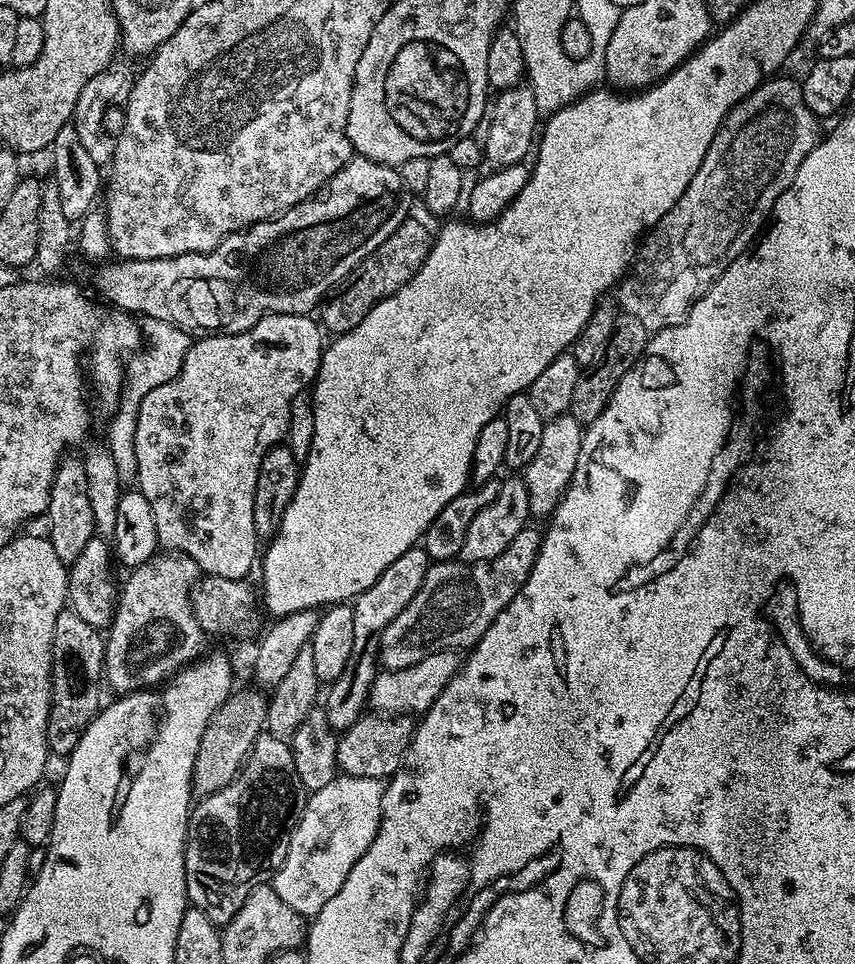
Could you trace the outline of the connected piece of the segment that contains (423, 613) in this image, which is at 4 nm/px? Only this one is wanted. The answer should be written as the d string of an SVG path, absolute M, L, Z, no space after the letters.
M526 526L493 560L477 564L448 560L445 564L433 563L414 598L402 614L398 614L379 633L378 660L385 669L405 668L431 652L467 649L479 640L490 622L509 604L536 561L542 539L541 529Z

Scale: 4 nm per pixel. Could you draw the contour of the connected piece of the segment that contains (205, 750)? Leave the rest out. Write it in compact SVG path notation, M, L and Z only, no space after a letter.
M233 691L227 702L210 718L198 746L198 754L192 771L192 795L203 798L222 790L236 777L241 764L248 757L252 743L259 737L268 723L269 697L260 692Z

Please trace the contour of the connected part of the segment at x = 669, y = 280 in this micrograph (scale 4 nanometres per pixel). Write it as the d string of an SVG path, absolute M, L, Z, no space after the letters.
M776 78L765 79L729 110L706 150L706 158L702 158L702 166L690 178L690 186L686 186L682 198L643 237L624 279L619 281L620 304L624 307L621 309L638 318L649 334L678 326L687 318L696 301L712 289L712 276L728 264L728 256L736 256L748 244L748 236L756 232L756 224L768 212L768 204L776 200L776 192L788 180L794 180L798 166L821 139L821 121L806 106L801 85L797 81L795 84L792 80L772 79Z

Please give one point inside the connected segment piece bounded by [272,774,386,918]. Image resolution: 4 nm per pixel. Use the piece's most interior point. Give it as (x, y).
(339, 822)

